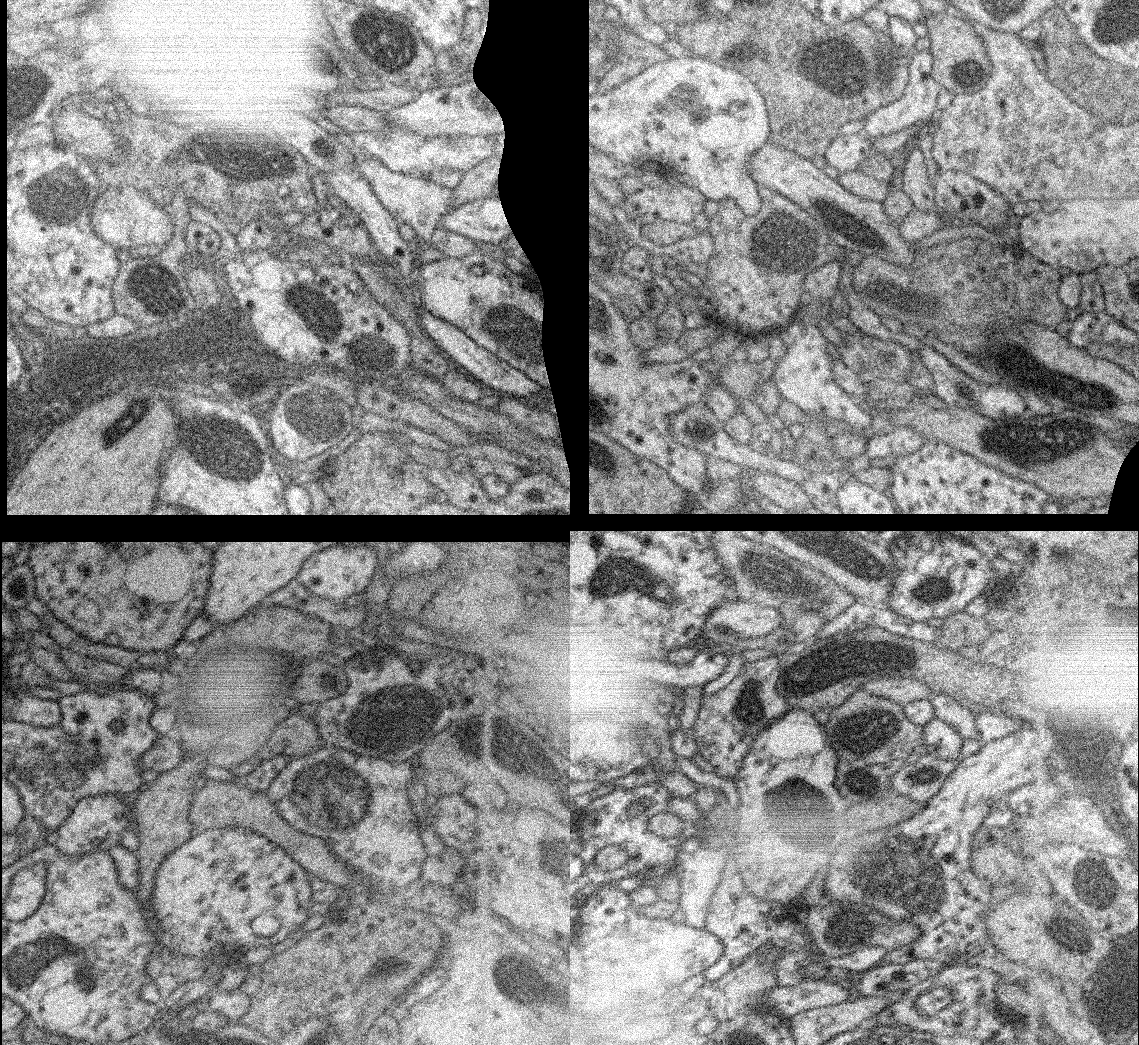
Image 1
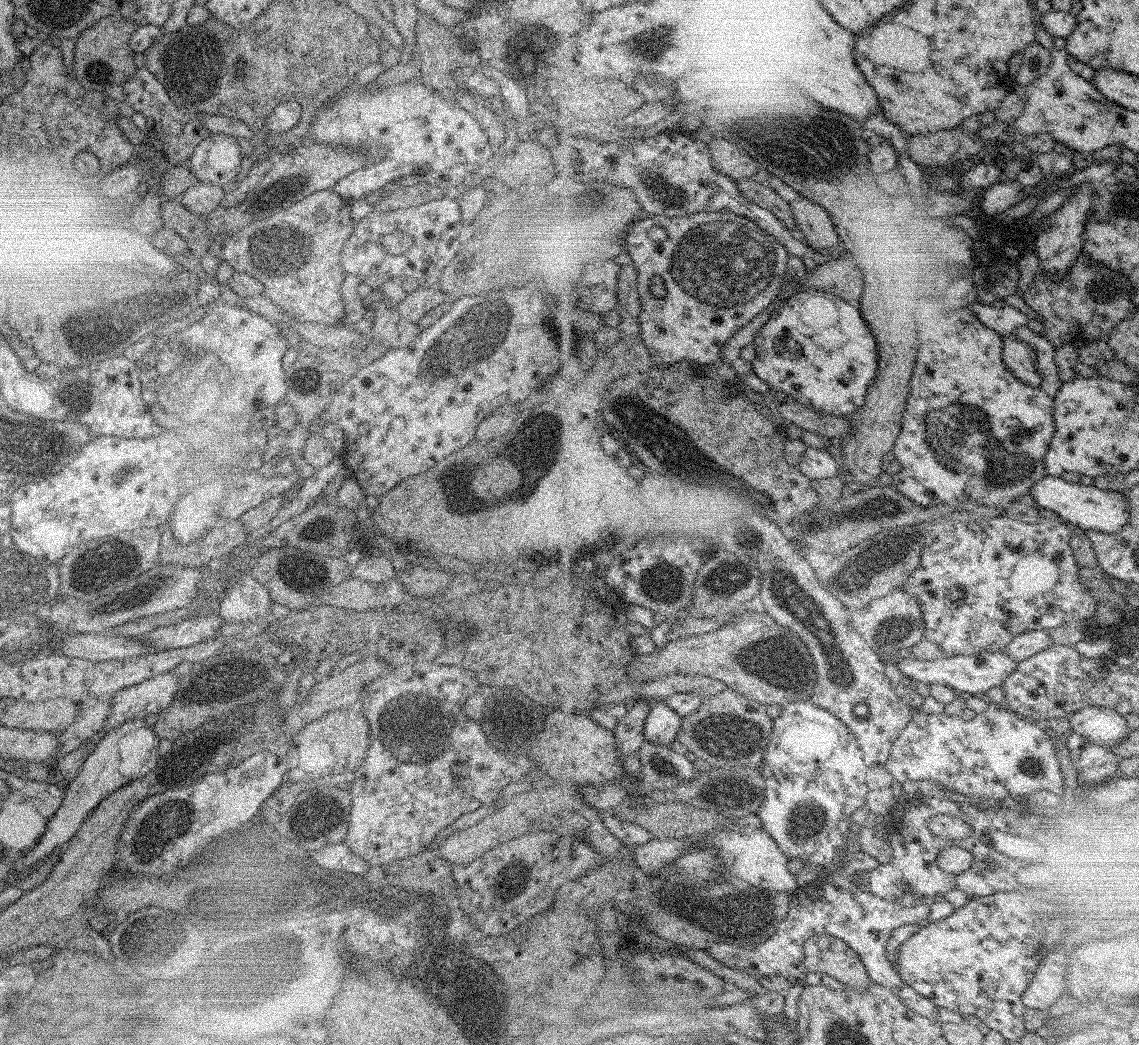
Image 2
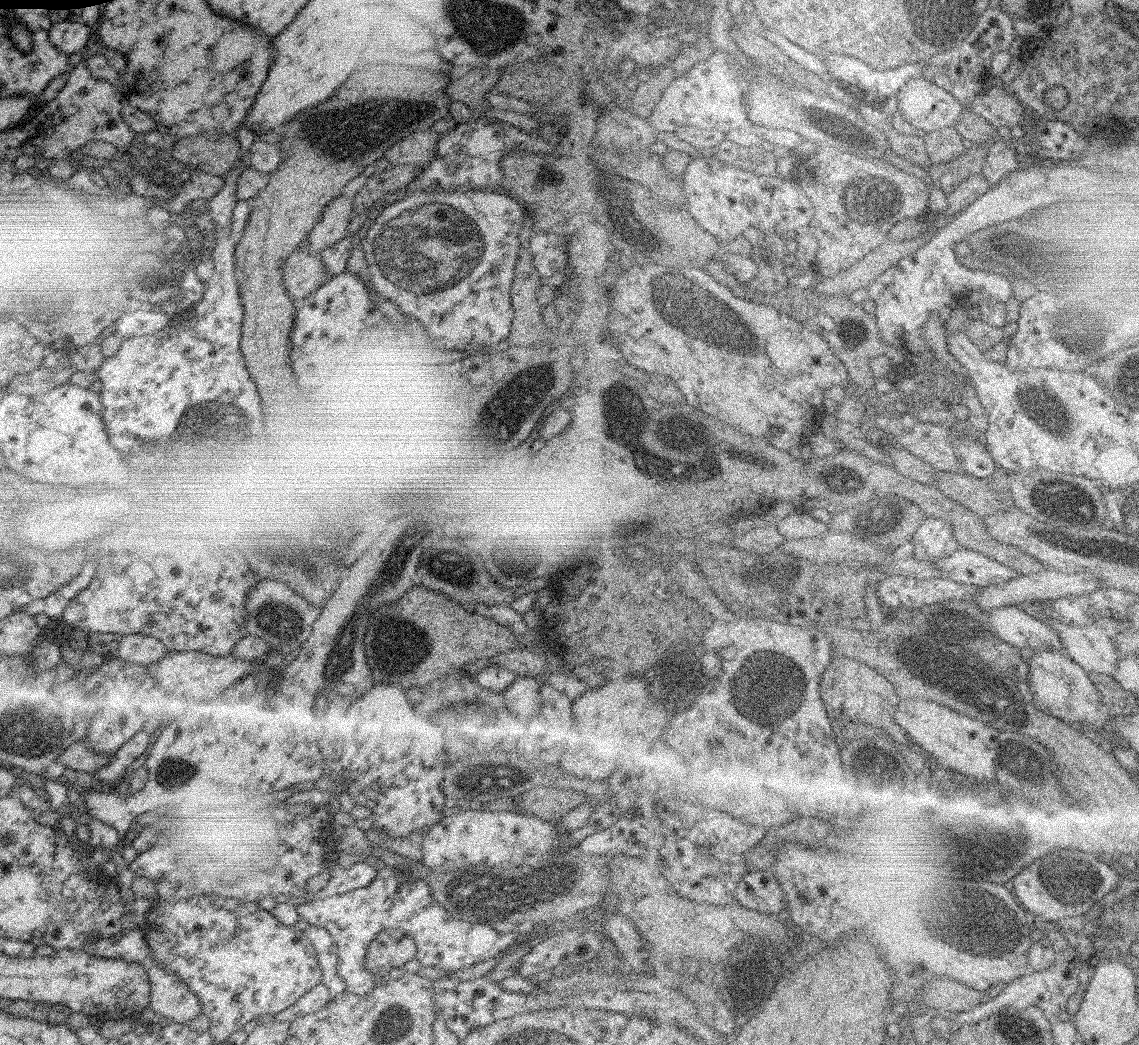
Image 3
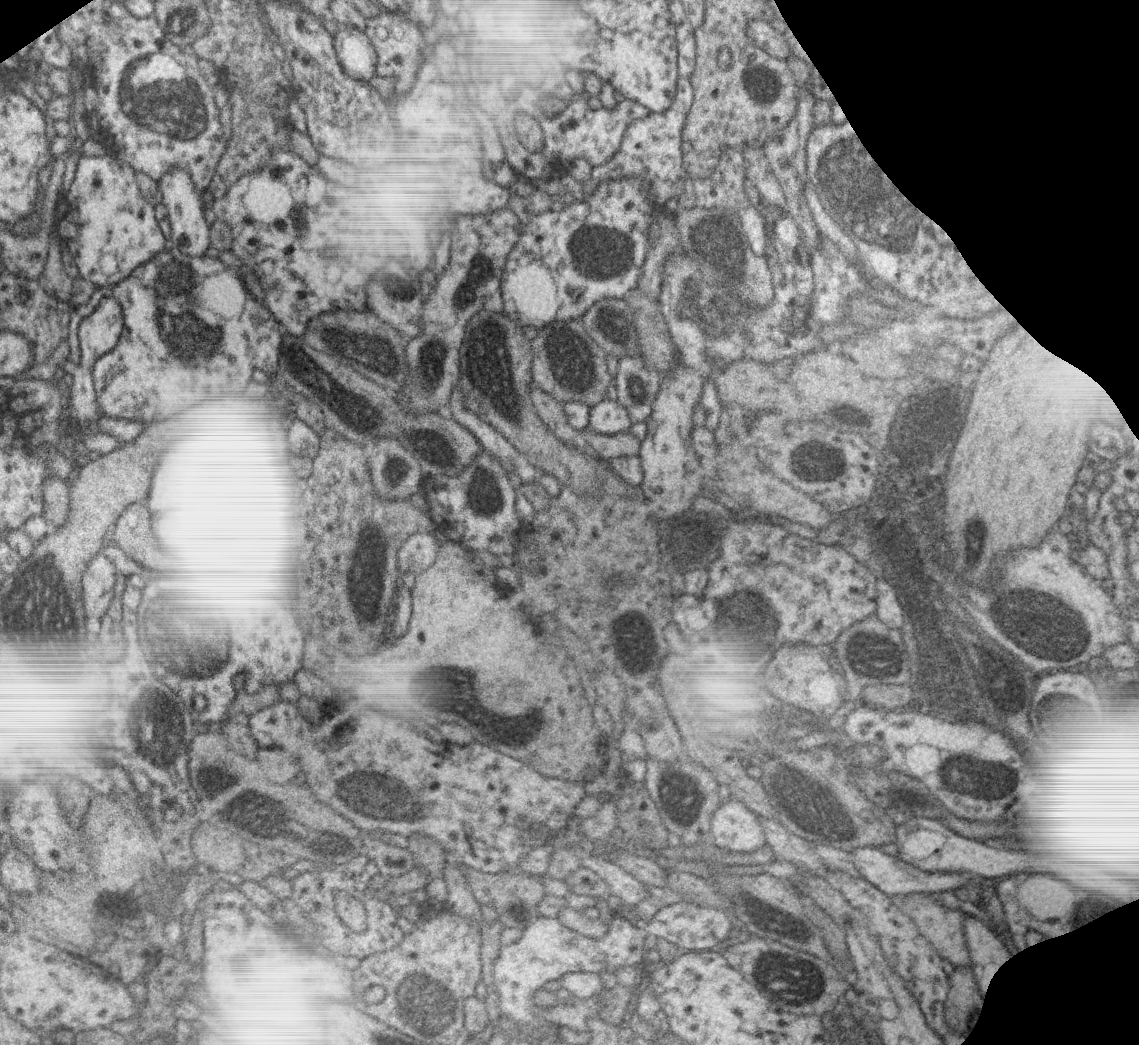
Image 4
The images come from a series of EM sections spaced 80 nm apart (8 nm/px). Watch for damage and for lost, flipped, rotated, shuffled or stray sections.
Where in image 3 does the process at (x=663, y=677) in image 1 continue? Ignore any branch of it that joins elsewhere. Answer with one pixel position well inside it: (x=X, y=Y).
(x=190, y=673)

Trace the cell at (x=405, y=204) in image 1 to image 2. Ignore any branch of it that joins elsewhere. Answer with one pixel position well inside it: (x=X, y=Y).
(x=51, y=716)

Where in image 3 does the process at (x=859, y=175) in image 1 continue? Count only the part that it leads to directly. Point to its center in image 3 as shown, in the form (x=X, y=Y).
(x=944, y=146)

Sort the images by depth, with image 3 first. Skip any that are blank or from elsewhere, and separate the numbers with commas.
3, 2, 4, 1

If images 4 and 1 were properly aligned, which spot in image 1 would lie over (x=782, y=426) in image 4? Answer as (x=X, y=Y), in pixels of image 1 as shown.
(x=1044, y=874)

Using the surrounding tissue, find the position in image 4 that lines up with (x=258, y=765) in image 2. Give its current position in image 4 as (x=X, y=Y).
(x=863, y=734)

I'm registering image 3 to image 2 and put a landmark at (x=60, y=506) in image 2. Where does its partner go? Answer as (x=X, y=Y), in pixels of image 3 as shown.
(x=1107, y=438)

